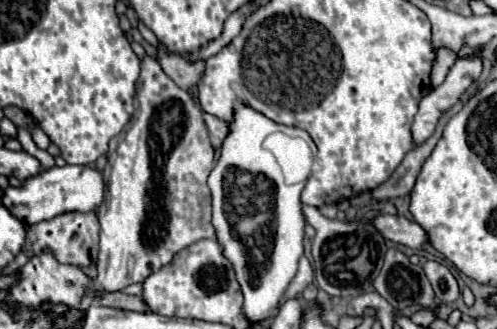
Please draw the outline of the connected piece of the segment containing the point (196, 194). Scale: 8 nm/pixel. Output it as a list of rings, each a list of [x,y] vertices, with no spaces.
[[[145,57],[141,61],[141,75],[137,79],[135,113],[125,129],[109,141],[107,165],[103,169],[105,197],[97,209],[101,223],[97,277],[77,309],[89,309],[89,305],[95,303],[97,293],[115,293],[133,283],[143,283],[145,277],[169,265],[169,261],[181,249],[193,245],[195,241],[215,237],[211,223],[211,197],[207,187],[207,177],[213,171],[213,165],[215,149],[199,105],[185,89],[177,87],[173,79],[165,75],[155,59]]]

